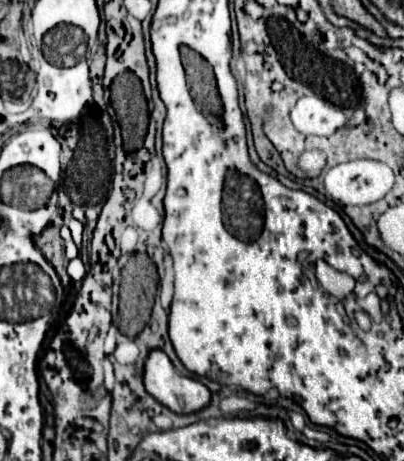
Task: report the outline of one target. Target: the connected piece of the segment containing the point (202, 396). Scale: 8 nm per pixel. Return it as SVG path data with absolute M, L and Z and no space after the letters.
M151 349L143 369L145 389L175 413L193 413L211 401L209 389L187 375L179 375L161 349Z

